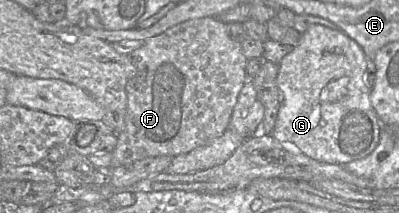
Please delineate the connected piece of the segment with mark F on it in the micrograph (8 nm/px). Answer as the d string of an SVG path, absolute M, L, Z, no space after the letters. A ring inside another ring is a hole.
M204 17L191 19L177 24L165 32L148 38L142 45L130 54L132 64L135 66L135 75L126 84L127 110L124 129L117 135L117 144L112 152L111 169L145 159L168 155L176 157L188 153L196 148L205 146L220 137L229 127L230 119L237 103L239 93L246 83L245 68L247 58L241 51L241 44L231 39L227 32L227 24L221 22L217 17Z

